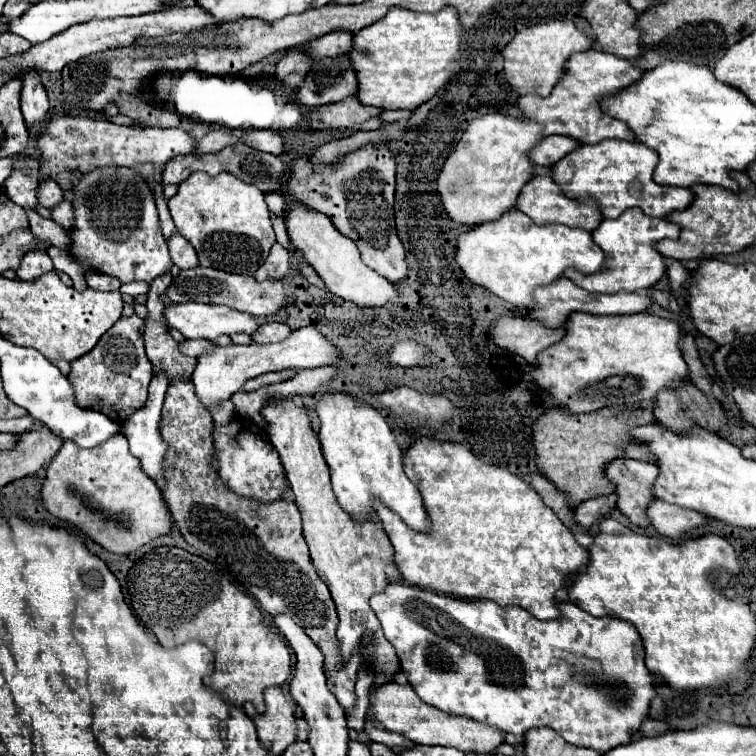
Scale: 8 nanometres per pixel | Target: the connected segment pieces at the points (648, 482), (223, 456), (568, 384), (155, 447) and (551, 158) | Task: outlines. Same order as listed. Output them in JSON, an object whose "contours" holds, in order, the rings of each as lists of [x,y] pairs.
{"contours":[[[[616,458],[604,466],[606,478],[616,486],[616,508],[636,526],[648,526],[646,506],[654,498],[652,484],[658,476],[658,466],[640,460]]],[[[236,416],[230,424],[226,426],[214,426],[212,436],[214,436],[214,468],[222,482],[238,496],[256,500],[258,504],[274,502],[280,500],[288,490],[288,480],[284,474],[284,466],[280,462],[280,456],[276,448],[270,444],[266,438],[266,432],[258,428],[254,422],[240,422],[244,418]]],[[[576,312],[576,314],[568,316],[568,322],[564,324],[564,328],[566,328],[564,338],[556,346],[550,346],[548,350],[544,350],[544,354],[540,354],[540,362],[534,364],[534,370],[532,370],[532,380],[540,388],[544,388],[558,402],[558,406],[566,408],[572,414],[586,414],[586,412],[594,412],[594,410],[604,408],[604,406],[622,406],[622,404],[634,404],[638,400],[652,400],[652,398],[656,398],[656,394],[662,388],[678,388],[688,380],[688,368],[686,368],[686,362],[684,362],[682,352],[678,348],[678,342],[684,338],[684,334],[682,334],[680,324],[674,320],[658,318],[658,316],[644,314],[644,312],[632,314],[632,316],[594,316],[594,314],[586,314],[586,312]]],[[[160,370],[152,376],[150,380],[150,394],[148,394],[148,402],[142,410],[138,410],[136,414],[132,414],[124,424],[122,424],[122,434],[126,436],[126,440],[130,442],[130,452],[140,460],[142,464],[142,470],[152,478],[156,480],[156,484],[162,488],[162,482],[164,482],[164,456],[166,456],[166,448],[168,444],[164,442],[164,438],[160,436],[160,430],[158,430],[158,424],[160,424],[160,410],[162,410],[162,402],[164,402],[164,394],[166,394],[166,388],[168,388],[170,380],[168,376]]],[[[546,136],[536,148],[532,148],[532,162],[540,166],[554,166],[560,158],[564,158],[570,150],[578,146],[576,140],[566,136]]]]}

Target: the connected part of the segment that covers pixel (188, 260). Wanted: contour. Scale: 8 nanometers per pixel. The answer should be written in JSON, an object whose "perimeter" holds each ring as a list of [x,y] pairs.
{"perimeter":[[[174,234],[168,240],[168,248],[170,248],[170,256],[172,262],[176,266],[180,266],[182,270],[190,270],[198,266],[198,258],[196,258],[196,250],[192,248],[192,244],[188,244],[180,234]]]}

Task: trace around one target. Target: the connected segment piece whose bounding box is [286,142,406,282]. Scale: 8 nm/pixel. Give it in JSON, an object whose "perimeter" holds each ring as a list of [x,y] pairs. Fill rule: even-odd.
{"perimeter":[[[376,142],[366,144],[354,152],[348,152],[346,156],[336,158],[334,162],[318,162],[312,154],[294,158],[290,162],[290,174],[286,180],[286,192],[306,204],[308,208],[326,214],[332,224],[350,240],[356,242],[362,260],[376,270],[380,276],[384,276],[390,282],[398,282],[406,276],[406,260],[404,260],[404,246],[400,238],[396,236],[394,226],[394,154],[386,146],[388,142]]]}

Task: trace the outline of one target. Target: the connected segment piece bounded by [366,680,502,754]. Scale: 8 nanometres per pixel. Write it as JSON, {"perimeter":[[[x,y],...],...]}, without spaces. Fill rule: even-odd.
{"perimeter":[[[390,680],[380,686],[372,686],[368,692],[368,712],[366,720],[372,718],[380,722],[386,730],[404,734],[414,744],[438,744],[438,746],[452,746],[462,752],[476,752],[476,754],[492,754],[498,744],[502,744],[502,732],[494,726],[480,726],[478,722],[472,722],[470,718],[456,718],[456,714],[444,714],[442,710],[436,710],[434,706],[424,704],[412,686],[398,684],[396,680]]]}

